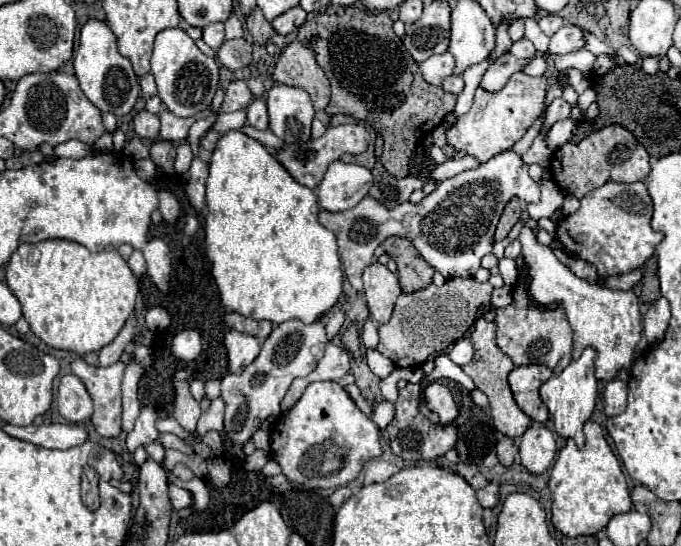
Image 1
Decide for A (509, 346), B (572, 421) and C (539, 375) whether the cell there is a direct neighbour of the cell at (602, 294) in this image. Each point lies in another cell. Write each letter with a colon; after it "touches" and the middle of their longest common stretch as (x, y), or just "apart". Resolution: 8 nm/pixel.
A: touches (552, 305)
B: touches (594, 360)
C: apart

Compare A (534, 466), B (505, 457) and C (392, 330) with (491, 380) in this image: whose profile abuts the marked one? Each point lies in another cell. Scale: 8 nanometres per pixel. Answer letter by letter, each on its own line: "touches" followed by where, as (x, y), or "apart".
A: touches (524, 430)
B: touches (509, 437)
C: touches (470, 328)

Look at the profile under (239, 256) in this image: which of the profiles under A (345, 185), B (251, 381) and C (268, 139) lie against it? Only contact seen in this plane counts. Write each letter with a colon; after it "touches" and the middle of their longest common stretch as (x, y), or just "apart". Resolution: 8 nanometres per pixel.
A: touches (317, 199)
B: touches (299, 320)
C: touches (258, 141)

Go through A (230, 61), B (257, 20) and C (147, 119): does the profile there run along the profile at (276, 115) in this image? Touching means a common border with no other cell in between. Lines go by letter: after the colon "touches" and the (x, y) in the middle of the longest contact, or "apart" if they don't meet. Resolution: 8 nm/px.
A: apart
B: apart
C: apart

